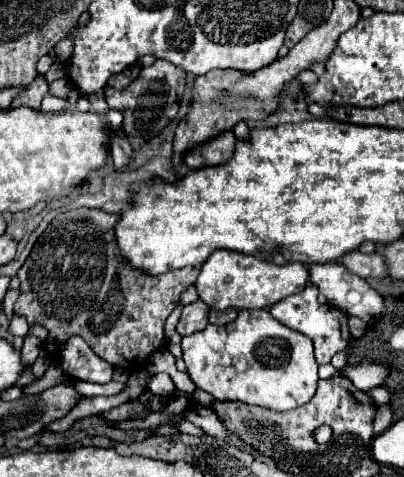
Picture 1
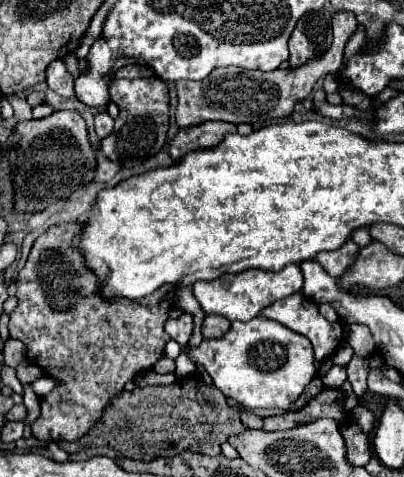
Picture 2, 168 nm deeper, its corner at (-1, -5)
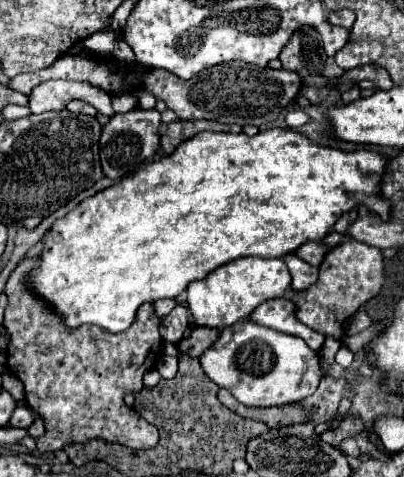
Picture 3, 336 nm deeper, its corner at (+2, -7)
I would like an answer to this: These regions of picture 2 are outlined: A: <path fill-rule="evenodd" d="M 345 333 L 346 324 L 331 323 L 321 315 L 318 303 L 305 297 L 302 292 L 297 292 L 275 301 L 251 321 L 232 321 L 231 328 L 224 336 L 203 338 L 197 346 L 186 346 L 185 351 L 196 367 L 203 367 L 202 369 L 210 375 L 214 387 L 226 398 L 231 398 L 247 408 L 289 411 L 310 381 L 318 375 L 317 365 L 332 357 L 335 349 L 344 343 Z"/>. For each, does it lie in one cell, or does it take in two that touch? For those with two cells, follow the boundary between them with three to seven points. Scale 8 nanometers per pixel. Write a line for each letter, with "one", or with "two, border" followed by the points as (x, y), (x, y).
A: two, border (261, 314), (277, 320), (294, 332), (303, 335), (313, 349), (313, 356), (317, 364)

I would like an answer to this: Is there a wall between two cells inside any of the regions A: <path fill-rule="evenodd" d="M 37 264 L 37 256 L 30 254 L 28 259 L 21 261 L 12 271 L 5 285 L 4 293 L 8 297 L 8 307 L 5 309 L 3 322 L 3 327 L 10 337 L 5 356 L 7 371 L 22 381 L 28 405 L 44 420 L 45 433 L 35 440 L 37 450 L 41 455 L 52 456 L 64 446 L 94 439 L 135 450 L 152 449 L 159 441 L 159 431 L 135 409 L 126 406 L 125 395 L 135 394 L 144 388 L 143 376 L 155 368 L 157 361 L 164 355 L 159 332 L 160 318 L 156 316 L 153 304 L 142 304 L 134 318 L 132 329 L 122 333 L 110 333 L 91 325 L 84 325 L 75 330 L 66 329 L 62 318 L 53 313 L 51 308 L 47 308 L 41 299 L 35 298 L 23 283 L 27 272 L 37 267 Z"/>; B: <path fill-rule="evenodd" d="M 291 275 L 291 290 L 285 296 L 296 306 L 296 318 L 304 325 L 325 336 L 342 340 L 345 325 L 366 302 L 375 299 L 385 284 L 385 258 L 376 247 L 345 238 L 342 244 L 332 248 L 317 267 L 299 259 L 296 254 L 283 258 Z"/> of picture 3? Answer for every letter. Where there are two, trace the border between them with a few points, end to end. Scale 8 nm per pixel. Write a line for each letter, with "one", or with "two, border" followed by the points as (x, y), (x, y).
A: one
B: two, border (317, 268), (317, 279), (314, 282), (301, 290), (291, 289)

